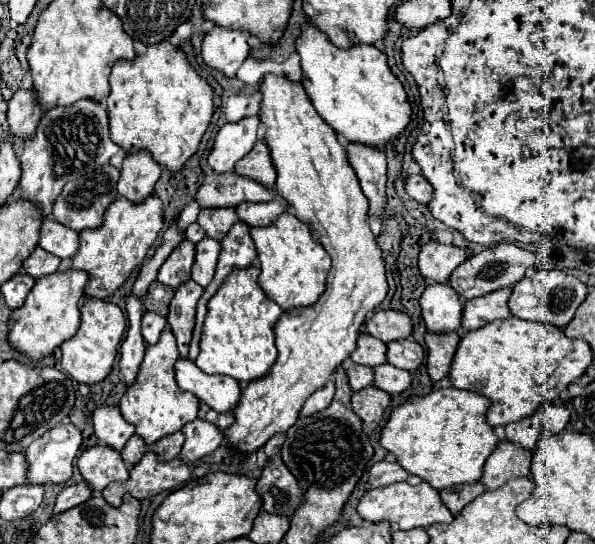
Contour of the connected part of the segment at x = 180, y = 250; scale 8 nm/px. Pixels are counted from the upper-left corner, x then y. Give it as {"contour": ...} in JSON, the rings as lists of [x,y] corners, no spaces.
{"contour":[[[184,240],[162,264],[158,272],[158,282],[170,288],[178,288],[186,280],[190,280],[192,264],[194,264],[194,244]]]}

